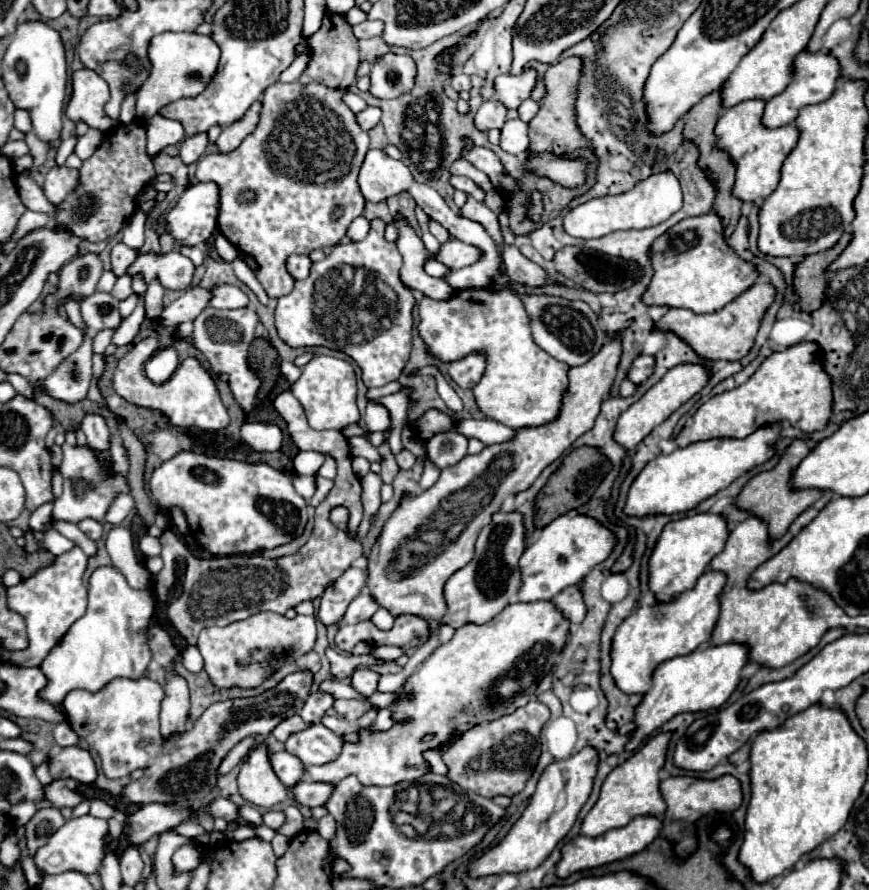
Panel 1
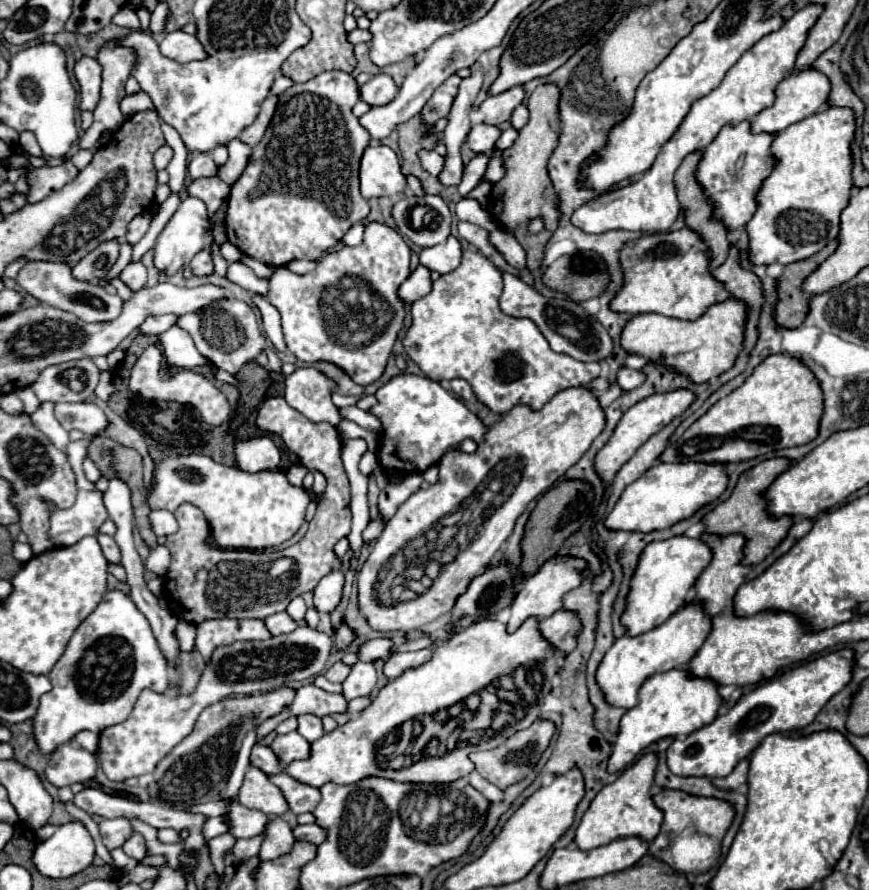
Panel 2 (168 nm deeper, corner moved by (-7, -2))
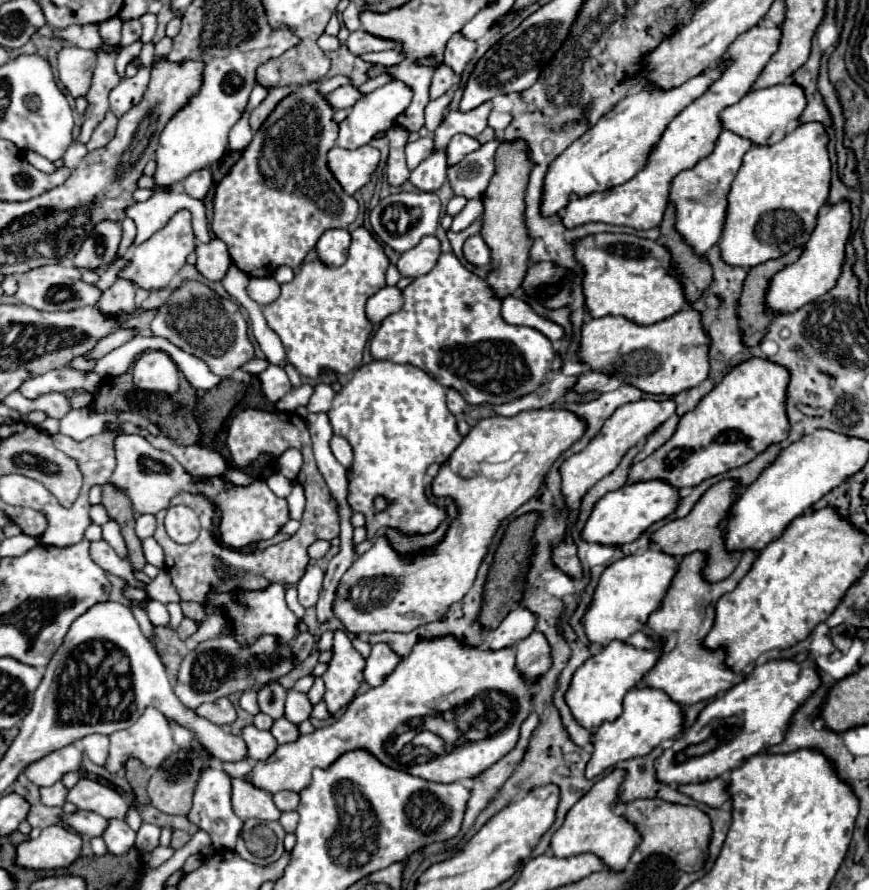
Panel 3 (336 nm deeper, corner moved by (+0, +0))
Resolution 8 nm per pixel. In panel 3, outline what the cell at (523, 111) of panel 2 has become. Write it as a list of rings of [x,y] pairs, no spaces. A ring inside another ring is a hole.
[[[493,110],[489,116],[489,126],[495,130],[505,130],[509,126],[509,122],[511,122],[511,114],[503,114],[503,112]]]

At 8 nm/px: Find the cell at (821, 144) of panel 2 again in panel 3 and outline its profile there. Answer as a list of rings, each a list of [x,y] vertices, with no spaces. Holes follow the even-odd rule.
[[[821,122],[799,124],[783,140],[769,146],[751,146],[731,184],[725,228],[719,240],[721,256],[729,266],[753,268],[767,260],[781,258],[797,246],[803,246],[817,226],[817,214],[827,204],[831,188],[831,160],[827,152],[829,134]]]

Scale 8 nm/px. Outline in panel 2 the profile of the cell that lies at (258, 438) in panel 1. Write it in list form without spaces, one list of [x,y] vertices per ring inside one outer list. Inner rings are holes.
[[[260,436],[246,442],[238,442],[234,448],[234,460],[236,466],[244,472],[274,470],[280,462],[280,450],[268,436]]]

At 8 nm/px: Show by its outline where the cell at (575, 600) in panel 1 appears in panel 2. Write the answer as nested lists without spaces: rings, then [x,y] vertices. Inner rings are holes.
[[[558,610],[554,612],[554,616],[538,624],[538,632],[544,640],[550,642],[552,648],[556,648],[562,654],[570,654],[576,648],[576,636],[580,632],[580,622],[576,614]]]

